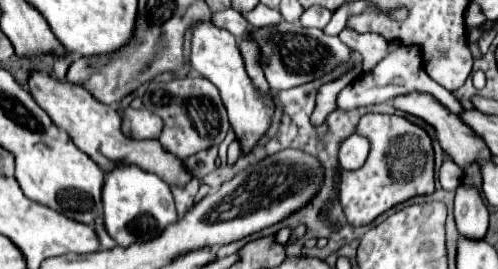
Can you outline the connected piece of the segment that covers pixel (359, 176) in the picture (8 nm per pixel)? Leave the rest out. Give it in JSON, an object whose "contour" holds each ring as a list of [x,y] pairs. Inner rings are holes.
{"contour":[[[367,114],[357,126],[357,134],[369,138],[371,152],[367,162],[353,172],[341,174],[341,206],[347,222],[353,226],[365,226],[391,206],[405,202],[413,196],[431,194],[435,190],[433,180],[433,146],[425,130],[415,128],[401,116]]]}

